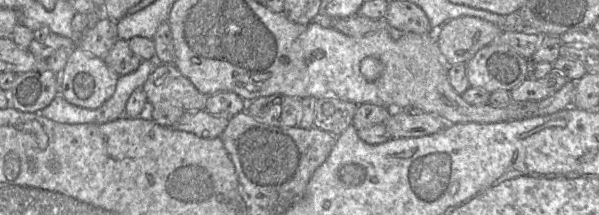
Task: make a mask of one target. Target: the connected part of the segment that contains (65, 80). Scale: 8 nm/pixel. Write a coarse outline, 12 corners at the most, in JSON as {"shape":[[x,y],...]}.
{"shape":[[75,47],[60,95],[96,109],[118,78],[103,59]]}

